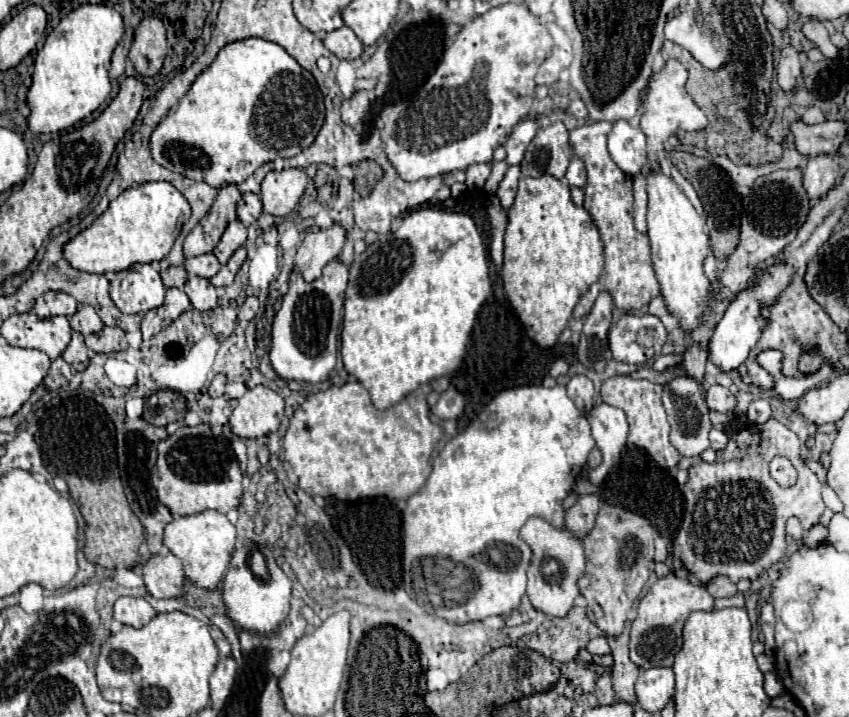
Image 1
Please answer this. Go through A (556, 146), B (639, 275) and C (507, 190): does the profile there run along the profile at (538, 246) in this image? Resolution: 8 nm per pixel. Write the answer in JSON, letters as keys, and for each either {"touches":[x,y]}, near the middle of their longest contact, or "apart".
{"A":{"touches":[541,174]},"B":{"touches":[603,253]},"C":{"touches":[515,194]}}

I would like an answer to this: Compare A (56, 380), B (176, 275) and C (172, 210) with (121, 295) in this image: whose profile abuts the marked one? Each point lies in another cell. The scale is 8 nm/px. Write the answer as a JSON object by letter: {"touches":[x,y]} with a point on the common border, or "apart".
{"A":"apart","B":{"touches":[162,281]},"C":{"touches":[132,265]}}

